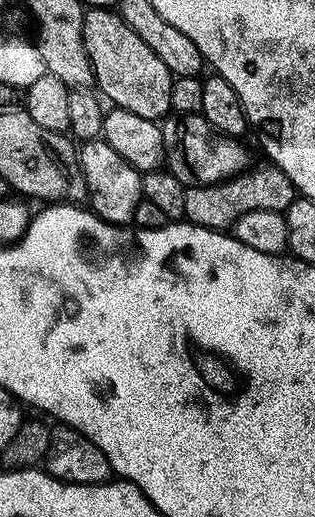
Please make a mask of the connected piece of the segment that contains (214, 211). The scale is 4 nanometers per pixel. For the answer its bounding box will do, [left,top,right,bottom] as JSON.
[185,165,297,232]

